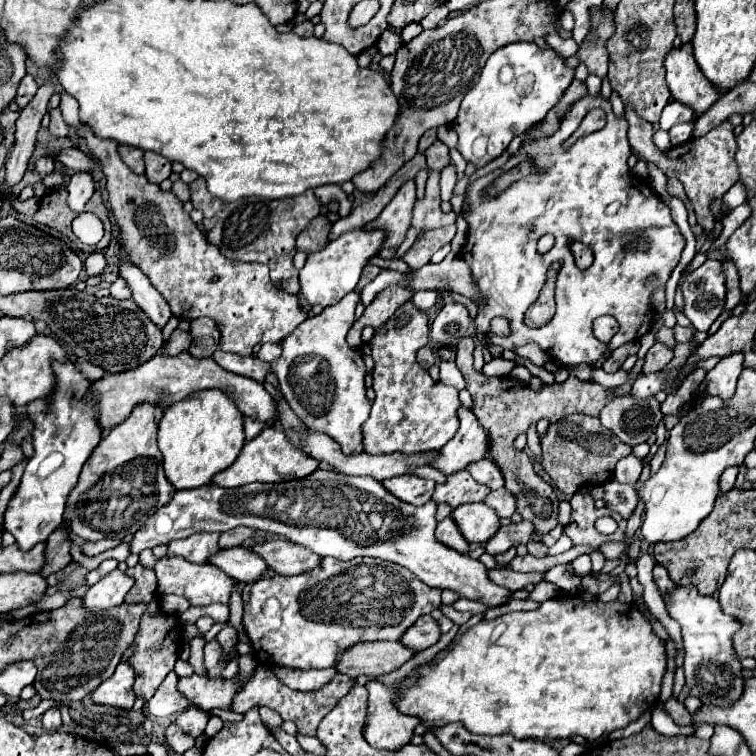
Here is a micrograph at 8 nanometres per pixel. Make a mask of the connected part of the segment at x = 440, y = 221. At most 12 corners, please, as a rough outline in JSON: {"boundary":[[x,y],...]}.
{"boundary":[[430,172],[426,194],[412,208],[412,226],[393,260],[416,242],[422,230],[456,222],[440,210],[440,172]]}

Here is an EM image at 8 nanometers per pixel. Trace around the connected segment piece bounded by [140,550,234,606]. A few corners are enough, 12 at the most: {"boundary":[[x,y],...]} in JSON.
{"boundary":[[140,552],[160,594],[228,604],[234,580],[212,564]]}

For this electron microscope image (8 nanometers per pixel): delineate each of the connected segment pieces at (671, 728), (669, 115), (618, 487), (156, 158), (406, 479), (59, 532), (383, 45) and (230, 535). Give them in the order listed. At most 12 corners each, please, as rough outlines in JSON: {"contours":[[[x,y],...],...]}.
{"contours":[[[664,704],[650,708],[652,726],[666,736],[692,736],[694,726],[676,726]],[[670,102],[660,118],[660,128],[694,120],[692,108]],[[604,482],[608,508],[630,518],[638,506],[632,486]],[[154,152],[144,154],[144,176],[160,184],[172,172],[170,162]],[[412,474],[392,476],[382,486],[400,500],[420,506],[436,482]],[[62,524],[46,540],[46,578],[70,564],[68,528]],[[392,30],[380,36],[378,50],[384,56],[396,54],[402,46],[400,36]],[[252,528],[220,534],[220,548],[240,546],[254,534]]]}

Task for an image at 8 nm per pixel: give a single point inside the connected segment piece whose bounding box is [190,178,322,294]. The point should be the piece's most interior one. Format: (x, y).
(265, 232)

